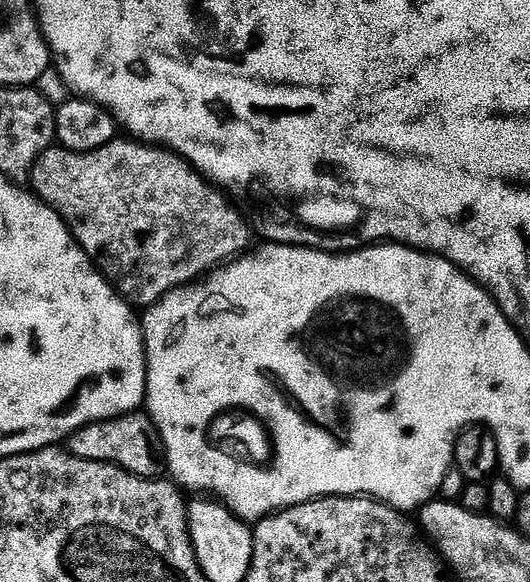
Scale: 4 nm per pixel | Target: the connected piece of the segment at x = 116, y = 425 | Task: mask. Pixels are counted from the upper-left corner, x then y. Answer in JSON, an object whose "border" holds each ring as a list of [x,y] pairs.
{"border":[[[145,411],[126,413],[123,417],[113,417],[107,421],[97,421],[76,431],[68,439],[68,448],[72,455],[96,463],[108,463],[141,477],[161,478],[167,472],[166,444]]]}

